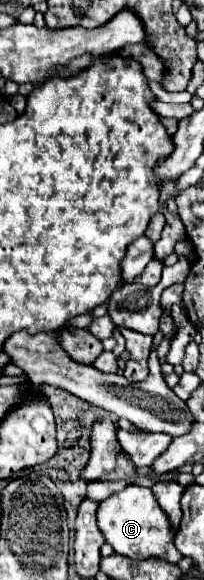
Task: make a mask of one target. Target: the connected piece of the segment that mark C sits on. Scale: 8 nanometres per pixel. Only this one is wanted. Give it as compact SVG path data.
M127 486L123 492L113 494L103 500L97 510L97 526L105 536L105 542L113 546L113 550L131 560L147 560L159 558L171 564L177 564L183 558L173 546L175 526L169 516L165 516L163 508L157 504L153 492L143 486Z

